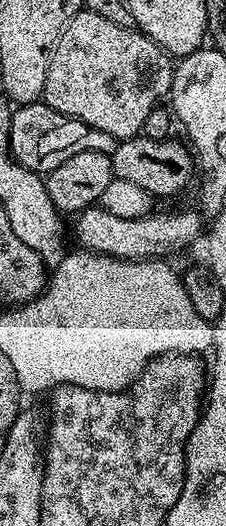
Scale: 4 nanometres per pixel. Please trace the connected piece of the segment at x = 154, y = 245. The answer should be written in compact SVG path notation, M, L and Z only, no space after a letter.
M92 207L74 218L75 237L88 253L103 253L106 257L116 257L122 261L167 259L174 249L193 244L204 232L204 218L194 208L191 209L171 209L168 213L152 211L143 218L121 219L103 208Z

